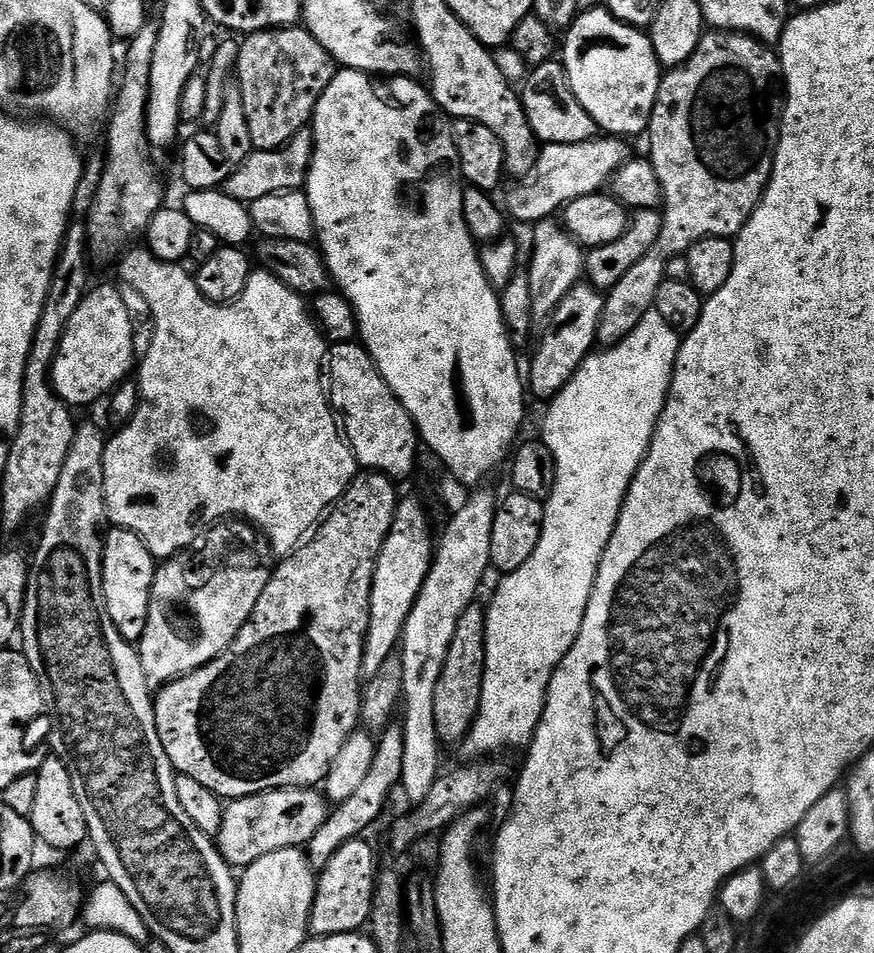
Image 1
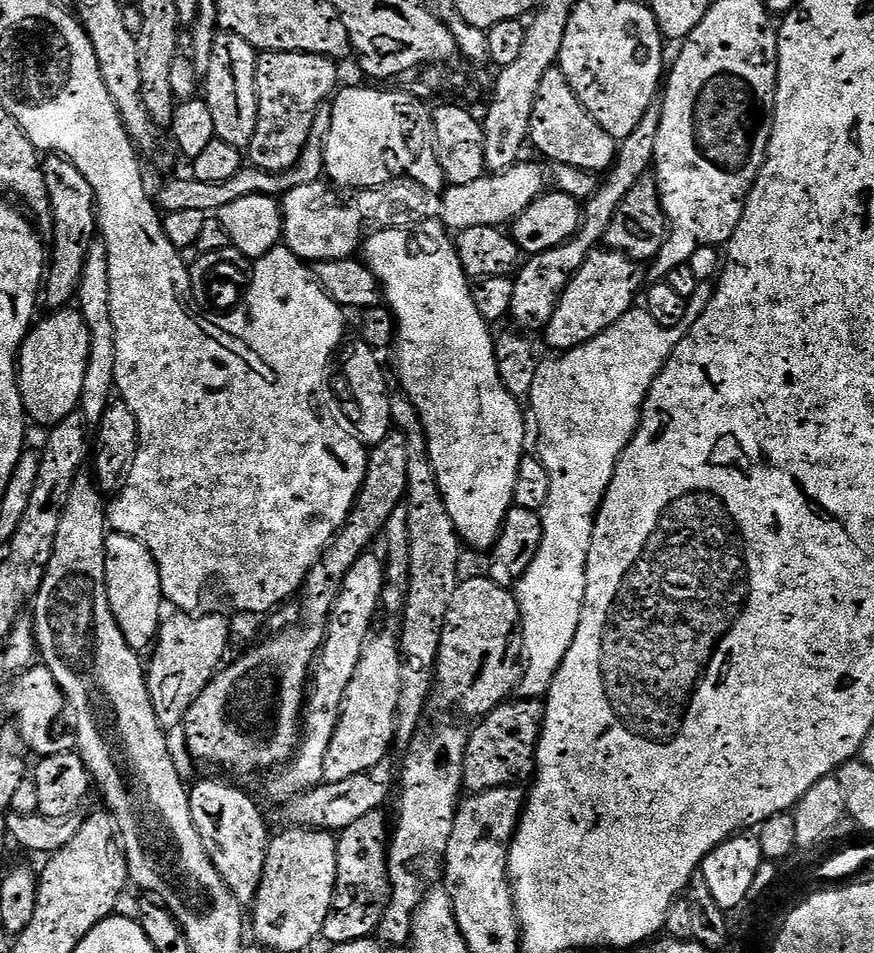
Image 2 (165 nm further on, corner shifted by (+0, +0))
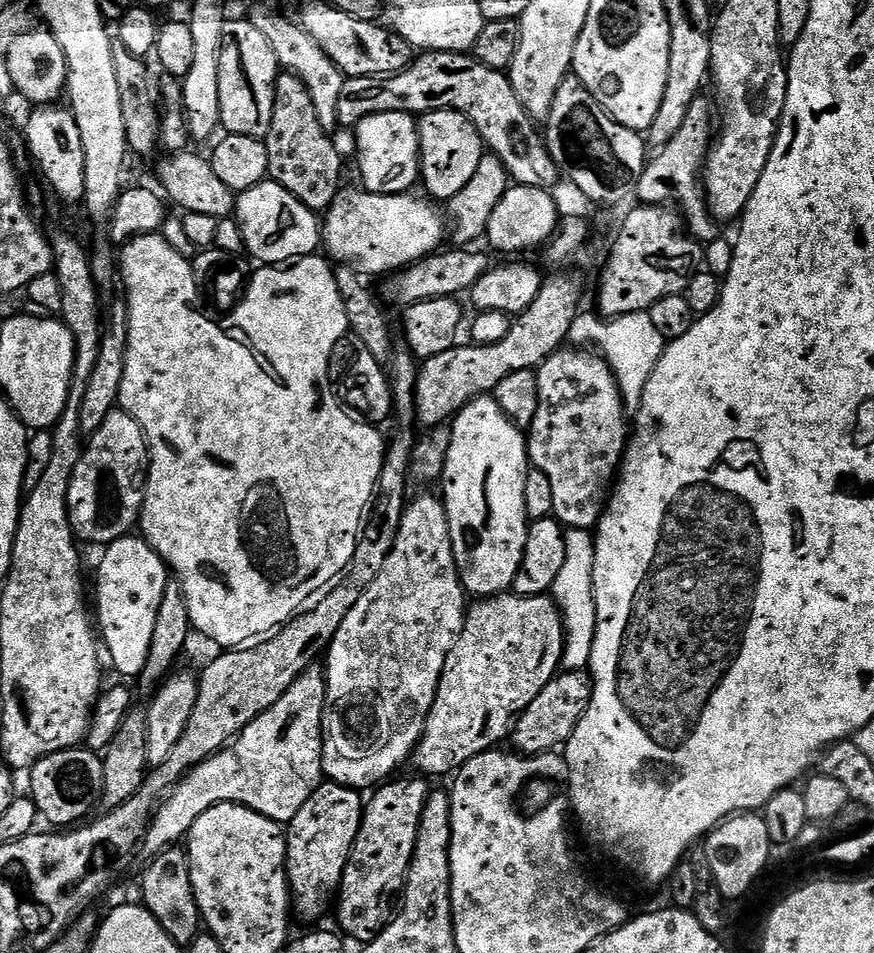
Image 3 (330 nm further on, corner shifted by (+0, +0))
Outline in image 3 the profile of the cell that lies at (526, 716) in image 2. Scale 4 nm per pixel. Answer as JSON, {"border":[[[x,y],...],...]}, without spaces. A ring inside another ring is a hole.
{"border":[[[580,670],[561,671],[555,680],[545,686],[542,694],[538,694],[538,698],[534,698],[534,702],[530,702],[530,706],[526,706],[526,710],[516,717],[510,740],[516,743],[517,753],[537,756],[539,752],[551,752],[567,745],[578,722],[586,714],[593,695],[592,681],[584,675]]]}

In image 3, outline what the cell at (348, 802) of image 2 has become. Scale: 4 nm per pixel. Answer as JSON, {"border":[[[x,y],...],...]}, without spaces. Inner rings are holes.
{"border":[[[501,594],[477,599],[473,604],[464,613],[464,625],[446,658],[424,733],[410,757],[410,764],[420,771],[417,773],[428,778],[455,773],[470,758],[495,749],[499,740],[507,741],[516,717],[556,679],[564,658],[564,623],[551,595]]]}

